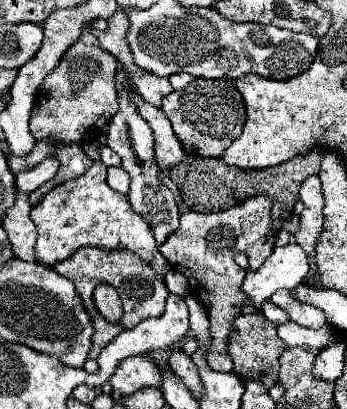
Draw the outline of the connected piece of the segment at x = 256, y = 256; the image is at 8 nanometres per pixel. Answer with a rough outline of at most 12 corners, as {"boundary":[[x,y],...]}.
{"boundary":[[268,196],[180,216],[160,246],[210,318],[206,362],[232,372],[226,340],[274,250]]}

